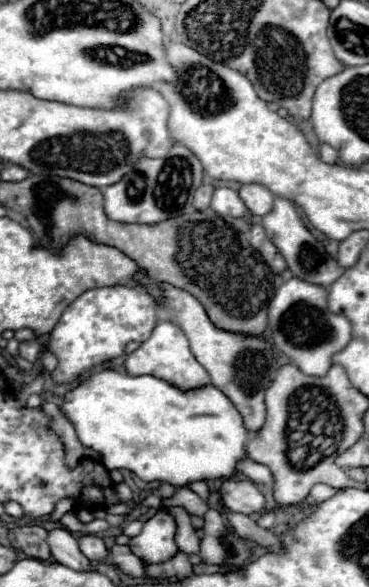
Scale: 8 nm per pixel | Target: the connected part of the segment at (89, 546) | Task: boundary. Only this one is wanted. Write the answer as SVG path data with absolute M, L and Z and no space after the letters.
M81 535L79 547L81 547L81 553L83 553L89 561L101 561L101 559L105 559L107 553L109 553L109 549L105 547L103 539L97 537L97 535Z

